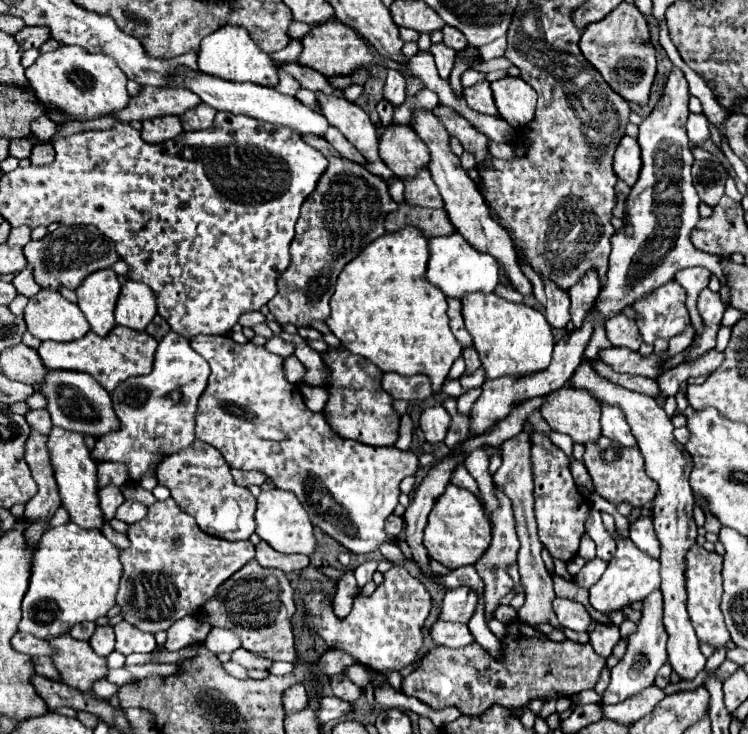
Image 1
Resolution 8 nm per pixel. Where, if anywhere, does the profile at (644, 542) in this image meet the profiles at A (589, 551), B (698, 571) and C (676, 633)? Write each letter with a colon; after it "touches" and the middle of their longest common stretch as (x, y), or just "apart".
A: apart
B: apart
C: touches (655, 535)

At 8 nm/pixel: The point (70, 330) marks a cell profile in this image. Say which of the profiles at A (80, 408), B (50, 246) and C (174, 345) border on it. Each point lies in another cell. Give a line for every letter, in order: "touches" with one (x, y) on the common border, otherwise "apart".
A: apart
B: touches (50, 290)
C: apart

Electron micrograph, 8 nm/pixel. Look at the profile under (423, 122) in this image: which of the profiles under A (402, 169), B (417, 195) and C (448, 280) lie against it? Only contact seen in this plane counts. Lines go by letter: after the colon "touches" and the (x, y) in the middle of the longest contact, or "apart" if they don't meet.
A: touches (423, 143)
B: touches (437, 187)
C: touches (476, 249)

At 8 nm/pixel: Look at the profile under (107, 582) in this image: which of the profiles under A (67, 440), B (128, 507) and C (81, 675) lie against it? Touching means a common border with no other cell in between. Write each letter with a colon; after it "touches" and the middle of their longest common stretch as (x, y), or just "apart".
A: touches (84, 527)
B: apart
C: touches (58, 635)

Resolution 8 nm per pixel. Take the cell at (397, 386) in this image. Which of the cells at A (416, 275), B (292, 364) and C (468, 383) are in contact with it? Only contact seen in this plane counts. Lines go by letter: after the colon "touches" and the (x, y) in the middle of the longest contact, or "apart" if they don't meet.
A: touches (413, 375)
B: apart
C: apart

